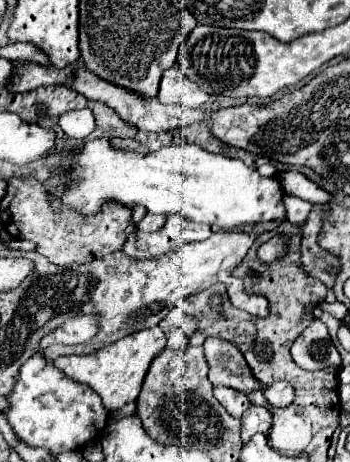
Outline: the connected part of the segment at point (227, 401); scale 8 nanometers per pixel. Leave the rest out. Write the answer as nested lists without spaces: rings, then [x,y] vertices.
[[[214,387],[214,397],[226,407],[232,417],[242,417],[242,413],[252,405],[244,393],[228,387]]]

